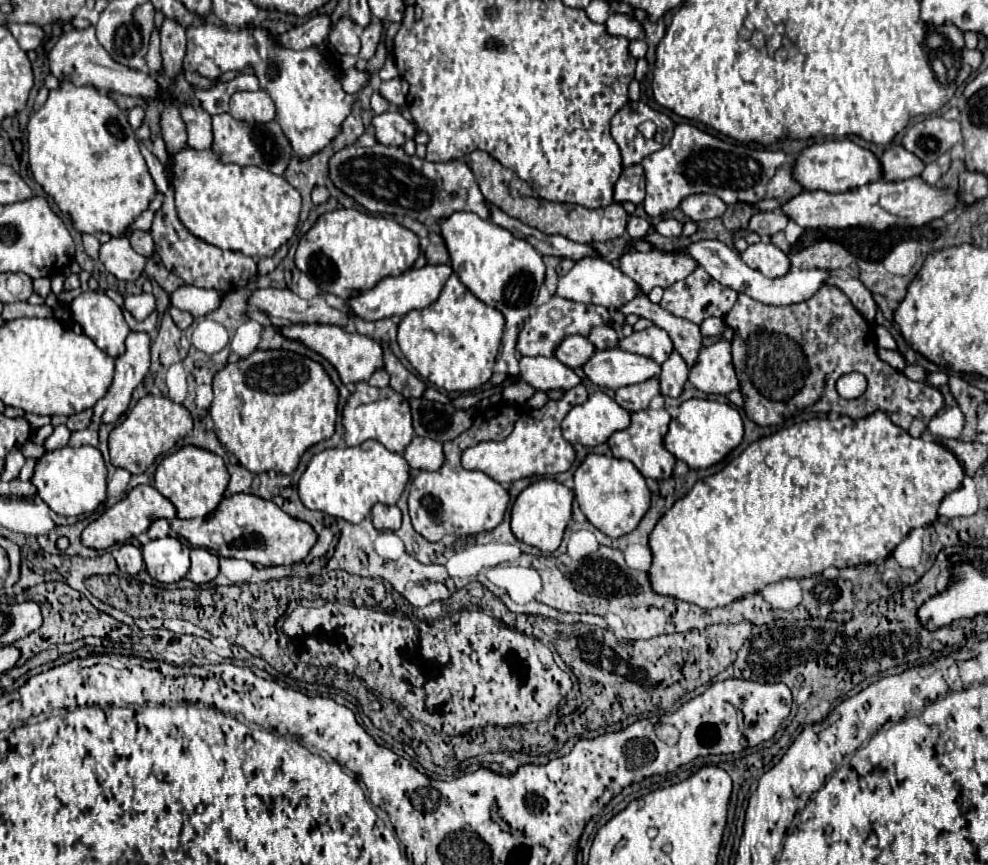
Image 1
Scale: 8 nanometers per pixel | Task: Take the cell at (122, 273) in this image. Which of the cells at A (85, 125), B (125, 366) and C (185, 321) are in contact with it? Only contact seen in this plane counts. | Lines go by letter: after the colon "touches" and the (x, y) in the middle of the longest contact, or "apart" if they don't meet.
A: touches (120, 236)
B: apart
C: apart

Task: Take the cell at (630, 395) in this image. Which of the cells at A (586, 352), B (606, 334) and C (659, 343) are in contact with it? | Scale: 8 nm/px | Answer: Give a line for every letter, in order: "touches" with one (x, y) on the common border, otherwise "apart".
A: apart
B: apart
C: apart

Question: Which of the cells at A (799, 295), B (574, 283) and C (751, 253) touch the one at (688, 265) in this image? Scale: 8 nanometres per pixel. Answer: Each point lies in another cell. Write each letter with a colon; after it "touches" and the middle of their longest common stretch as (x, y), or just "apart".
A: touches (691, 257)
B: touches (631, 278)
C: apart

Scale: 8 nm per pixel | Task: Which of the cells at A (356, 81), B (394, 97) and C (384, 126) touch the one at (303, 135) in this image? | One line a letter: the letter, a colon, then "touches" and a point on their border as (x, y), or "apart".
A: touches (343, 88)
B: apart
C: apart

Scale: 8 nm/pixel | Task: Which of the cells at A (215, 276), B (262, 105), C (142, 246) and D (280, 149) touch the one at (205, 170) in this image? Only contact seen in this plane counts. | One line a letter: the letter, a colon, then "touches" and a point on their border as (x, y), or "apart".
A: touches (202, 238)
B: apart
C: apart
D: touches (244, 165)

